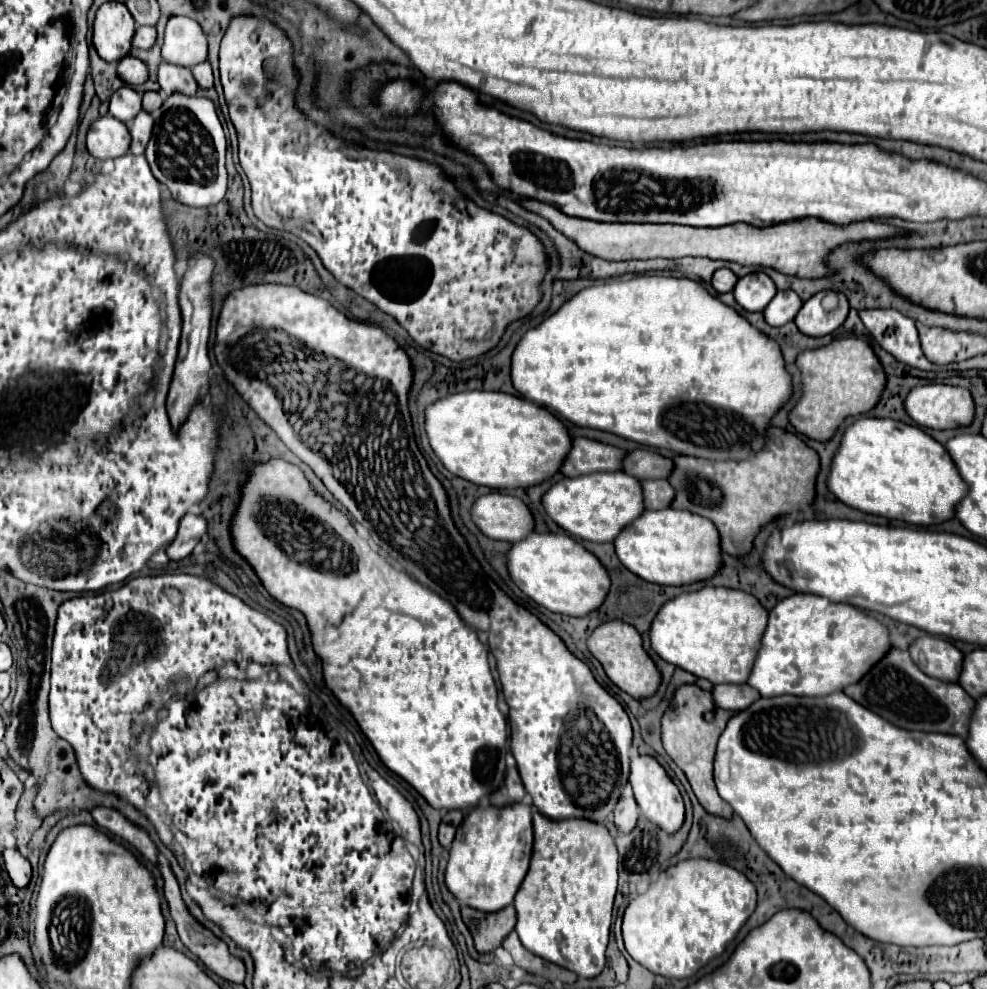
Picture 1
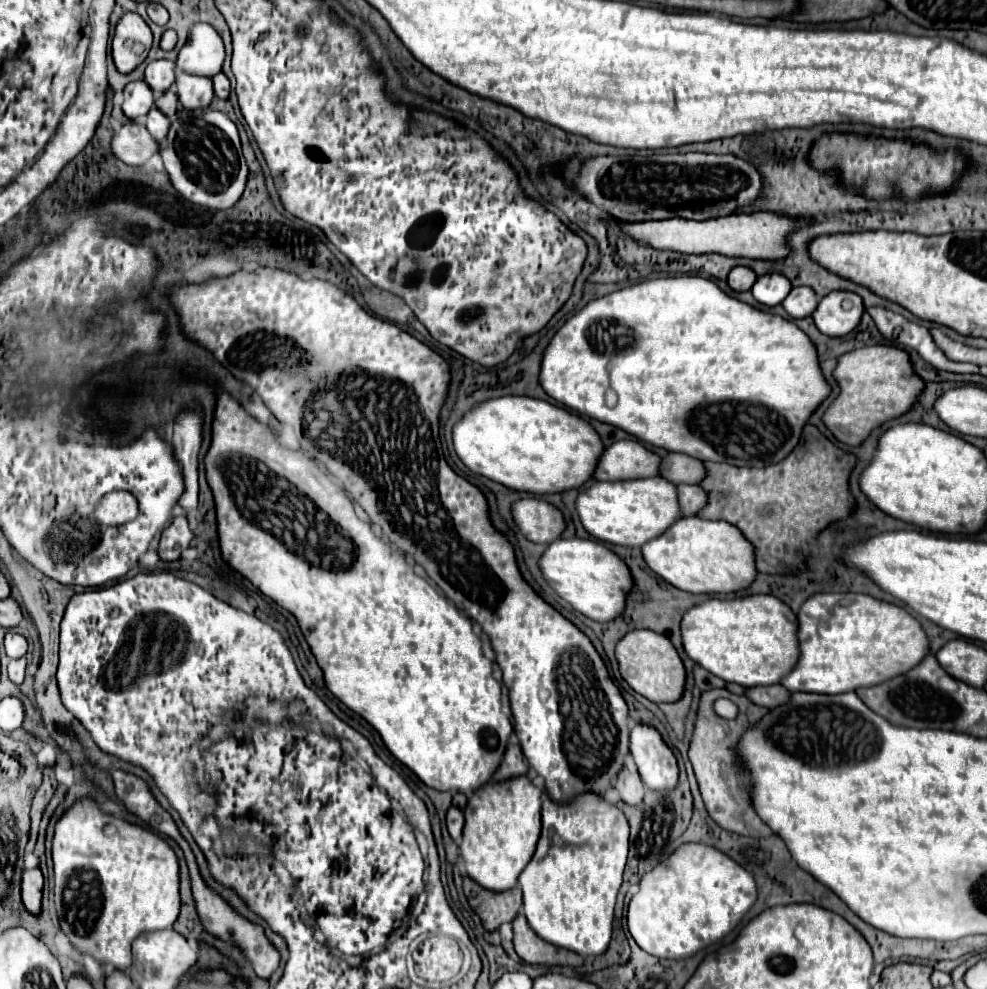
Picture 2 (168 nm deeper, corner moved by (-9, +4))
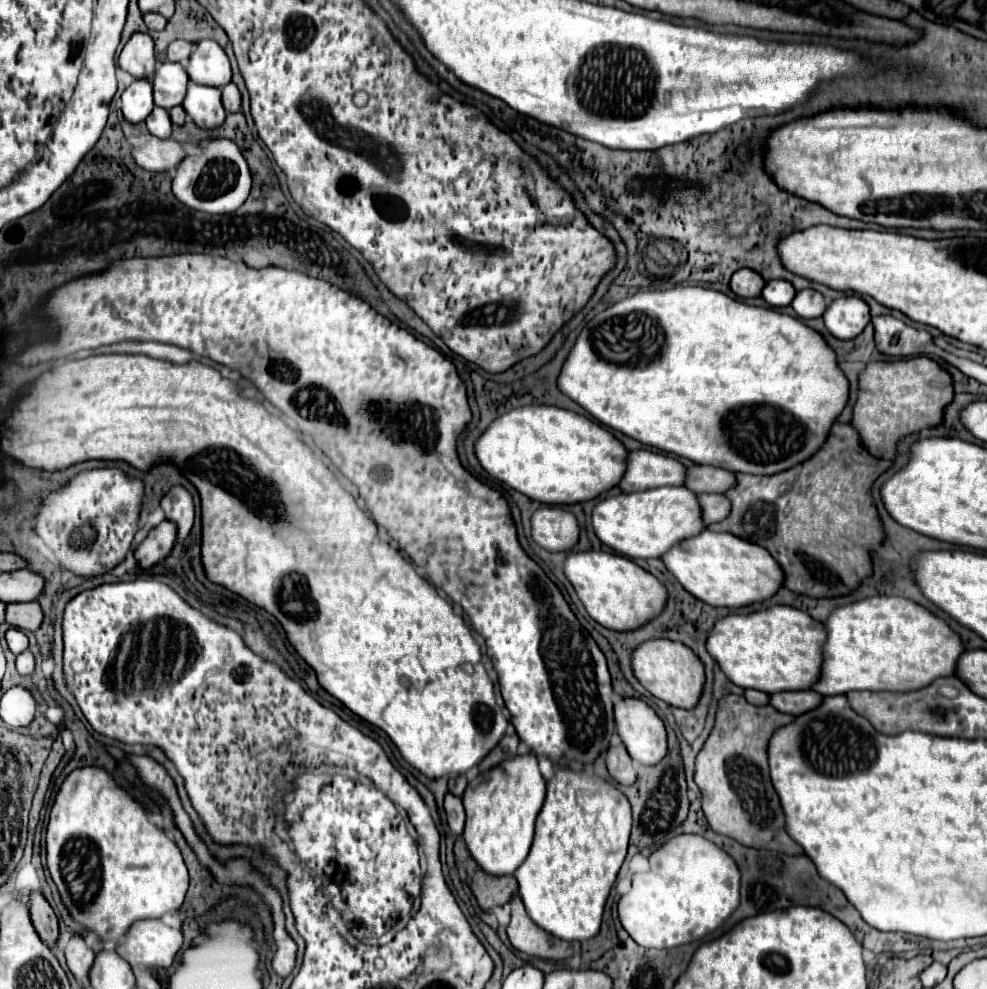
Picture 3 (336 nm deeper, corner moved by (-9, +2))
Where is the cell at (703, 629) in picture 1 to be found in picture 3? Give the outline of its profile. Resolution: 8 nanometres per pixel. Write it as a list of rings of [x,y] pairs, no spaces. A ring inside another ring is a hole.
[[[772,606],[750,614],[730,614],[720,618],[708,634],[708,652],[716,658],[724,674],[740,688],[754,688],[766,694],[788,690],[810,690],[820,680],[826,632],[824,624],[802,610]]]

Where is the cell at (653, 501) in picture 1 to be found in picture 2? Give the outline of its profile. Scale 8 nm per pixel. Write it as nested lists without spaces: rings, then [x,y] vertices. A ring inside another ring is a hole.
[[[678,484],[676,492],[682,516],[694,516],[706,504],[706,492],[696,484]]]

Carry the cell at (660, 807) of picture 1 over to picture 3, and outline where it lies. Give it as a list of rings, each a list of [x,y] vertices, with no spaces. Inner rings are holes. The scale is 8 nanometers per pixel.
[[[620,698],[614,702],[616,732],[628,754],[640,764],[654,764],[664,758],[666,730],[658,714],[638,698]]]

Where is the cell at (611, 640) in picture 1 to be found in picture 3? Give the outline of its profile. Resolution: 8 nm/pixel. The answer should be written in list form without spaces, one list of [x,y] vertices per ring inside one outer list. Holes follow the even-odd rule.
[[[654,640],[640,644],[636,648],[636,654],[632,656],[632,670],[640,680],[640,684],[652,696],[664,700],[674,708],[684,708],[684,710],[690,710],[698,704],[706,682],[702,660],[688,646],[672,640]]]

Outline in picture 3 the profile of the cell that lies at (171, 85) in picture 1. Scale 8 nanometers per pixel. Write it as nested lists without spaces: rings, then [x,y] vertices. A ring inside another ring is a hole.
[[[190,82],[188,94],[182,106],[186,114],[194,120],[194,124],[206,130],[222,126],[226,118],[226,110],[222,106],[222,92],[218,88],[200,86],[200,84]]]

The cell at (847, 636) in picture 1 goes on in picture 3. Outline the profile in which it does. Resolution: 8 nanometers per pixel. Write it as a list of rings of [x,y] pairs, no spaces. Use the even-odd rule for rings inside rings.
[[[874,596],[848,606],[842,606],[826,620],[828,642],[824,644],[822,676],[814,684],[814,690],[822,696],[846,694],[850,690],[888,690],[888,692],[910,692],[920,690],[936,678],[954,676],[960,654],[964,652],[962,638],[938,616],[924,606],[900,598],[900,596]]]

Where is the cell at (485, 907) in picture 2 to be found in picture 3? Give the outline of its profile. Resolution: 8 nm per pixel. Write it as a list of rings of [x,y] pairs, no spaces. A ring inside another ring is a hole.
[[[462,840],[454,842],[454,856],[456,856],[456,868],[460,878],[472,888],[478,904],[484,910],[490,910],[494,904],[508,902],[516,890],[518,882],[514,876],[492,876],[484,872],[476,860],[470,856],[466,844]]]

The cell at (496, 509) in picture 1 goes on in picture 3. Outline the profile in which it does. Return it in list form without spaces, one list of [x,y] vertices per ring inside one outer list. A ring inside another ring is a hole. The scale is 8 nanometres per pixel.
[[[546,506],[532,516],[532,538],[550,552],[572,550],[578,542],[580,528],[572,512],[558,506]]]

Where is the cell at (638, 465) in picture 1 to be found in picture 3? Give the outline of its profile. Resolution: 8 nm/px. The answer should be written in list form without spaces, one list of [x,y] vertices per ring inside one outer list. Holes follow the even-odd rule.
[[[692,466],[692,468],[688,468],[686,488],[692,490],[694,494],[704,494],[704,492],[724,494],[732,486],[736,486],[736,476],[728,470],[714,468],[714,466]]]

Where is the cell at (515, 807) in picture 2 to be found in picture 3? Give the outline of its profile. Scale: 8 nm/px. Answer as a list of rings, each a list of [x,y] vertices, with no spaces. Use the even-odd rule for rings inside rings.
[[[532,752],[516,754],[514,758],[490,768],[486,776],[482,772],[468,782],[462,796],[466,814],[462,838],[470,854],[484,870],[488,870],[488,874],[514,874],[516,868],[526,860],[544,794],[546,782]]]

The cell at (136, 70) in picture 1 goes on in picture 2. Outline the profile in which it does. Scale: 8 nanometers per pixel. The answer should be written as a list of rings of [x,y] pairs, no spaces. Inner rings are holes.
[[[154,60],[154,62],[150,62],[146,66],[144,80],[156,94],[166,92],[174,84],[174,62],[170,62],[170,60]]]

